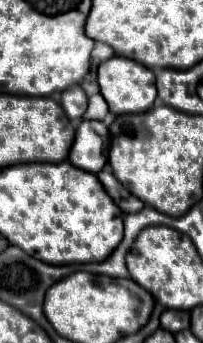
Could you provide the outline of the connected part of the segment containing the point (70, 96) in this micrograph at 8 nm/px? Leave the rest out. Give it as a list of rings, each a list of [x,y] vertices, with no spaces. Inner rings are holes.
[[[72,86],[62,92],[62,108],[70,120],[82,118],[82,114],[86,112],[86,106],[88,106],[88,96],[80,86]]]

